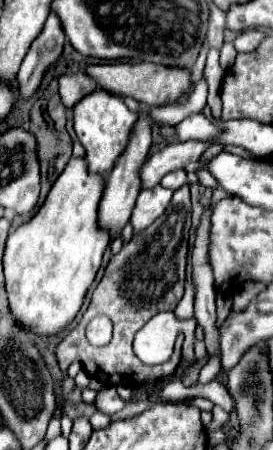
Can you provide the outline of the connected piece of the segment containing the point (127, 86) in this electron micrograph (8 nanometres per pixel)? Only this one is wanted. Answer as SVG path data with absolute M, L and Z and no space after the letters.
M126 62L126 64L98 64L88 66L88 74L102 86L104 90L118 96L132 96L134 100L146 106L162 106L166 102L178 102L186 98L194 90L194 82L190 78L190 68L168 68L152 62Z

